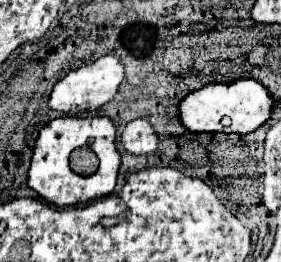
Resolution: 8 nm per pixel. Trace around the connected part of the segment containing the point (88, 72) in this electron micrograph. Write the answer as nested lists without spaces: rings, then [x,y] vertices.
[[[113,55],[99,57],[97,61],[83,65],[77,71],[71,71],[69,75],[65,75],[61,81],[55,83],[55,87],[49,95],[49,109],[61,111],[65,115],[75,115],[79,111],[95,111],[115,97],[123,77],[125,77],[123,63],[117,57],[113,57]]]

